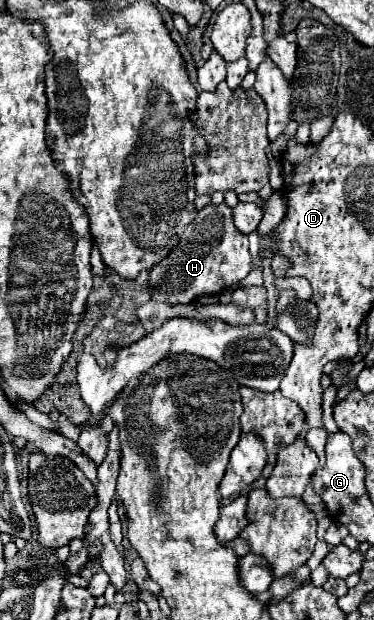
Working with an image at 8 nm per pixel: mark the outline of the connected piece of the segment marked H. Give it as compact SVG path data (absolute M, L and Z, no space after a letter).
M207 205L183 229L179 245L149 271L149 285L159 293L181 293L181 303L193 303L199 295L219 295L233 283L239 285L251 269L247 235L241 233L231 215L231 207Z

